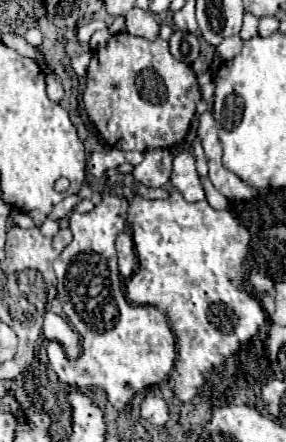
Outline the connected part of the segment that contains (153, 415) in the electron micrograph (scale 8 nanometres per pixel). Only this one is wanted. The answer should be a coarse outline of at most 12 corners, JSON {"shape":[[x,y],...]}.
{"shape":[[146,394],[142,418],[150,424],[166,424],[168,404]]}

